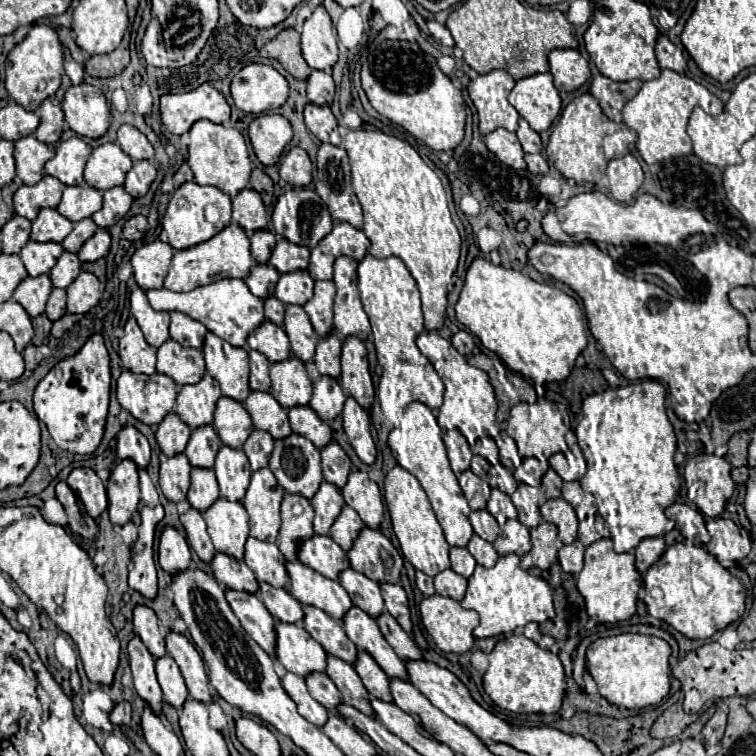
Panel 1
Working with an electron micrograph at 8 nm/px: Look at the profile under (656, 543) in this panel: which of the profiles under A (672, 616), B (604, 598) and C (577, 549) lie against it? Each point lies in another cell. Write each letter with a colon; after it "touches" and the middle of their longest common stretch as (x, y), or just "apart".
A: touches (655, 562)
B: touches (635, 564)
C: apart

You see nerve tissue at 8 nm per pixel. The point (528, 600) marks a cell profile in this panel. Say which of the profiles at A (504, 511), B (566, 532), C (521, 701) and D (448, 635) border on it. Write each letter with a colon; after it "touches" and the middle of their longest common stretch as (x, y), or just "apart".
A: apart
B: apart
C: touches (510, 633)
D: touches (478, 616)

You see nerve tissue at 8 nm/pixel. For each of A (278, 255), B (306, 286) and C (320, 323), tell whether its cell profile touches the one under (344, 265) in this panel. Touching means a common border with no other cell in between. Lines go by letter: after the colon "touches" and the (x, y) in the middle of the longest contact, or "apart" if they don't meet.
A: apart
B: apart
C: touches (333, 304)

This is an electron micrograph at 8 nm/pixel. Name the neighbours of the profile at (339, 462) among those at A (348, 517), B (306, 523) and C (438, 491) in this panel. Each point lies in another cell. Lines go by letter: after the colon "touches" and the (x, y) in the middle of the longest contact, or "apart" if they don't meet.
A: apart
B: apart
C: apart

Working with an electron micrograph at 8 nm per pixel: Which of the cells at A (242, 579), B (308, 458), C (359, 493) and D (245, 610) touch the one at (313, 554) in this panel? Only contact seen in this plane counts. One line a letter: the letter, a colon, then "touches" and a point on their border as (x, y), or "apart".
A: apart
B: apart
C: apart
D: apart

